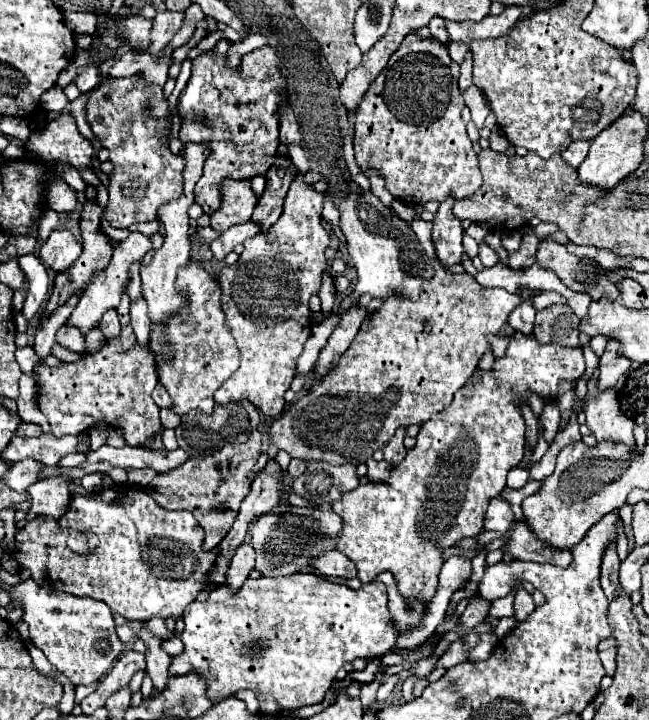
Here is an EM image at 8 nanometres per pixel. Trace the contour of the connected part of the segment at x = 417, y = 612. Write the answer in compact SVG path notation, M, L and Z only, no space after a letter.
M384 571L380 573L374 581L380 581L388 587L388 611L392 615L392 621L394 621L394 631L396 635L404 635L404 633L410 633L414 631L422 619L424 619L424 613L428 611L428 605L420 603L420 607L406 607L406 599L400 595L398 587L396 587L396 579L392 573Z

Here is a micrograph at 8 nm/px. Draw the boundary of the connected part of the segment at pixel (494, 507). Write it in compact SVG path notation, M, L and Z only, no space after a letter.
M496 497L490 501L488 511L486 511L486 519L484 519L484 531L500 531L502 535L510 529L514 521L514 513L510 509L510 505L506 503L506 499Z

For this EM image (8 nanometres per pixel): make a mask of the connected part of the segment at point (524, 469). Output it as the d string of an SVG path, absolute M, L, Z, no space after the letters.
M526 445L526 453L524 453L522 461L518 463L518 467L512 467L512 471L508 471L506 481L508 487L518 489L518 487L524 487L526 485L526 481L530 479L530 469L532 469L530 457L532 457L532 447Z

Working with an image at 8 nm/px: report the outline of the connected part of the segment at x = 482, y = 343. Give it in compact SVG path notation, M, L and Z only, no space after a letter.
M418 215L412 221L414 233L420 237L420 243L428 255L434 277L422 283L420 301L412 303L408 299L390 297L382 307L370 313L352 345L344 351L338 361L338 367L332 369L320 383L316 383L306 395L294 401L288 411L284 411L270 427L270 437L278 449L290 453L304 461L326 461L332 465L360 465L366 463L376 449L384 449L386 443L394 437L396 429L406 425L422 425L434 413L450 407L454 393L468 381L474 373L480 357L490 351L488 337L490 333L500 333L508 323L508 315L514 307L522 303L520 295L512 295L506 289L480 287L470 273L452 275L448 273L435 254L430 231L432 223L422 221Z

